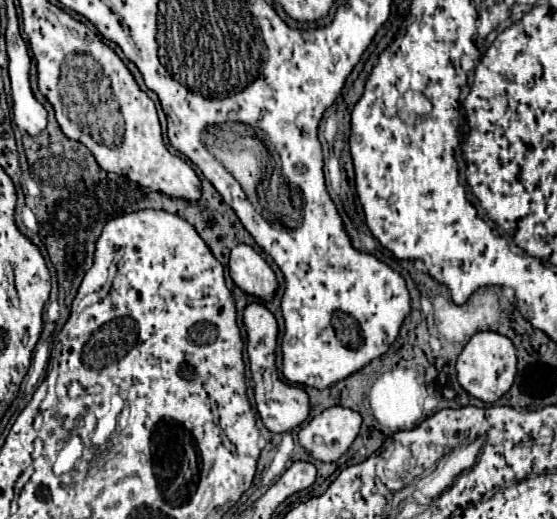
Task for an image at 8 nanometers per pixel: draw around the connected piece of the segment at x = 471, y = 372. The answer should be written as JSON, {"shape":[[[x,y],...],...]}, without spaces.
{"shape":[[[485,330],[485,332],[477,332],[471,336],[471,340],[467,342],[467,346],[463,348],[463,352],[457,358],[457,378],[459,384],[475,398],[483,400],[483,402],[495,402],[497,398],[501,398],[513,384],[517,374],[517,354],[515,354],[515,346],[513,342],[493,330]]]}

